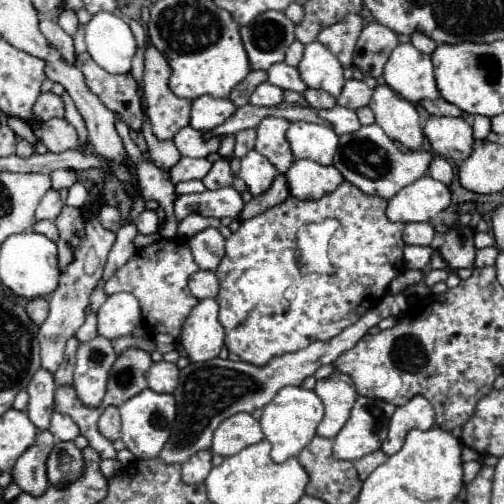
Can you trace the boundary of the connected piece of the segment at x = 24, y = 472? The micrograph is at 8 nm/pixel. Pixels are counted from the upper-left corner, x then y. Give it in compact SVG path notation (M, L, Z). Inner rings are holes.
M41 431L35 443L17 459L15 467L11 469L13 483L17 483L23 491L41 495L47 489L47 473L45 461L55 445L55 437L51 431Z

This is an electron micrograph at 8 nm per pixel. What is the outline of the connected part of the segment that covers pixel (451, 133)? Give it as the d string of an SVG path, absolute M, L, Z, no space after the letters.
M429 117L423 133L433 151L451 161L465 161L473 153L473 127L465 117Z

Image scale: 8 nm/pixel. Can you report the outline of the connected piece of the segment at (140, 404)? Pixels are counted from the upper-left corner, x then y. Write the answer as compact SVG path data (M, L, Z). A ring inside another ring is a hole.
M151 389L141 391L139 395L127 399L119 407L121 419L123 419L123 431L121 439L125 441L127 449L137 457L137 459L155 459L159 457L163 445L167 443L171 435L171 427L175 421L175 397L173 395L161 395Z

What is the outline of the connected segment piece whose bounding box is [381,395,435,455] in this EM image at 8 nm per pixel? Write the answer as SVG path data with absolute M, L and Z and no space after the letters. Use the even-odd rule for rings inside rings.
M415 395L409 403L397 407L397 411L391 417L391 425L389 425L389 435L383 441L383 451L387 455L395 455L403 443L405 437L411 429L431 429L435 425L435 413L431 403L421 397Z

